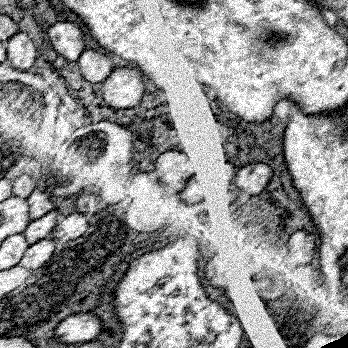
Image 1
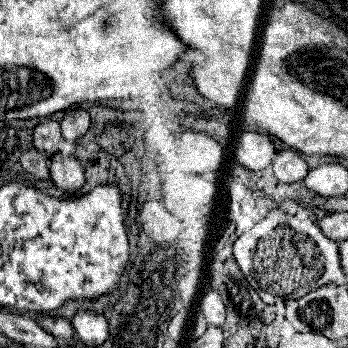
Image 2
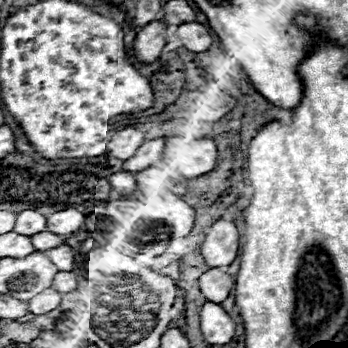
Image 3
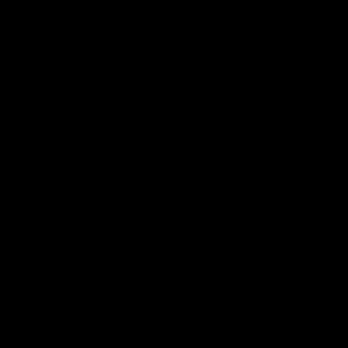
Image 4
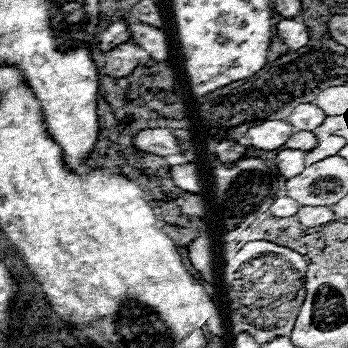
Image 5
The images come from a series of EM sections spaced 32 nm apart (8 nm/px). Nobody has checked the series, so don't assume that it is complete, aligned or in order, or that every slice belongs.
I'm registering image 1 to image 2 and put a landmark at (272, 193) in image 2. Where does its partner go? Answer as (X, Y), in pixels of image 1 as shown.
(78, 93)

